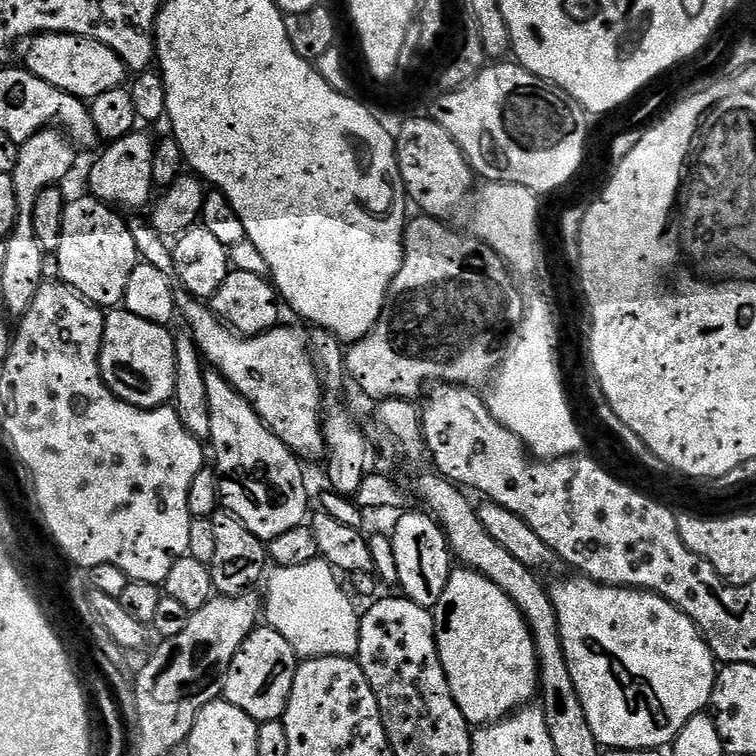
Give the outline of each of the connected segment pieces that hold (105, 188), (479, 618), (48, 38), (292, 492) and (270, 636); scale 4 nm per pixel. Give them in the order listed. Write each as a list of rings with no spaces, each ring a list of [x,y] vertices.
[[[133,130],[129,136],[111,141],[106,147],[108,149],[93,162],[92,169],[88,172],[87,191],[97,200],[103,200],[105,204],[119,206],[121,209],[144,207],[147,209],[153,203],[154,154],[157,141],[152,140],[150,133],[140,131]]]
[[[457,567],[448,579],[446,590],[437,602],[436,649],[442,662],[442,670],[448,679],[450,694],[467,718],[469,725],[487,726],[495,724],[523,709],[532,695],[537,695],[540,683],[540,663],[536,661],[536,647],[532,641],[532,631],[524,615],[514,606],[514,602],[490,578],[473,572],[471,568]]]
[[[45,32],[31,37],[27,44],[23,67],[42,78],[42,82],[50,82],[50,86],[85,102],[96,100],[98,94],[106,94],[106,90],[125,87],[130,76],[130,69],[124,59],[101,40],[65,32]]]
[[[205,371],[206,398],[210,398],[210,452],[216,455],[214,467],[220,482],[220,500],[223,507],[236,516],[259,540],[265,542],[286,534],[286,530],[301,527],[309,519],[308,484],[304,481],[304,468],[300,457],[286,447],[264,424],[252,408],[252,403],[244,397],[221,372]]]
[[[257,626],[244,639],[238,654],[234,654],[230,662],[222,681],[223,699],[238,706],[238,710],[254,721],[280,720],[290,702],[297,663],[294,646],[290,646],[282,634],[267,626]]]

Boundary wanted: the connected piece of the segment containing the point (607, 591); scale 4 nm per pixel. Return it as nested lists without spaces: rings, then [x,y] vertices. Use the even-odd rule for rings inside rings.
[[[587,578],[575,579],[560,580],[556,585],[551,585],[550,595],[552,605],[558,616],[558,630],[570,666],[570,678],[574,678],[574,686],[578,690],[578,698],[582,702],[582,710],[586,710],[586,722],[590,722],[590,730],[594,730],[594,738],[605,749],[667,749],[682,730],[682,726],[686,726],[686,722],[690,722],[690,718],[701,715],[711,705],[712,691],[716,685],[718,671],[716,657],[708,649],[708,643],[704,641],[704,637],[701,636],[700,629],[696,627],[695,622],[686,614],[682,614],[682,610],[678,610],[673,604],[666,602],[666,598],[638,588],[615,588],[609,584],[597,584],[596,581]]]

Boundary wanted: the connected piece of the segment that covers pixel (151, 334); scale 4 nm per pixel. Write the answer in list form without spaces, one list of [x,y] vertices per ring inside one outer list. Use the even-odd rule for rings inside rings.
[[[112,310],[104,317],[100,372],[108,389],[139,408],[165,407],[176,395],[176,338],[162,324],[146,322],[138,314]]]

